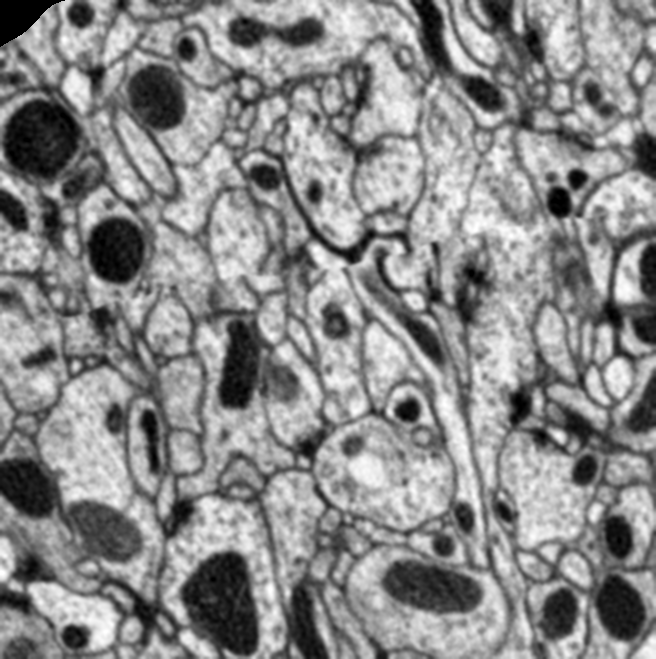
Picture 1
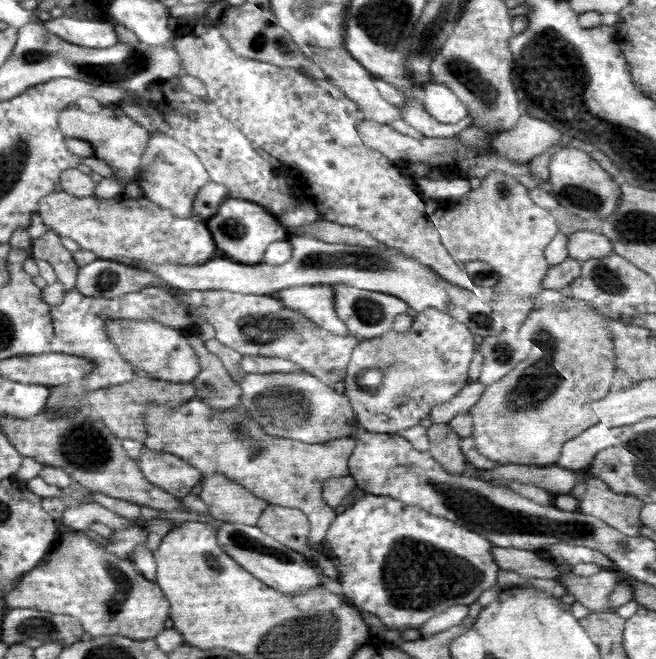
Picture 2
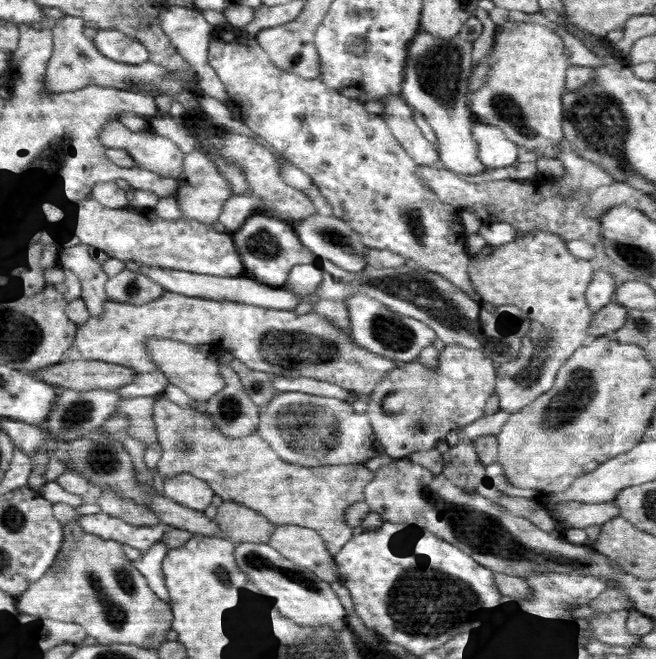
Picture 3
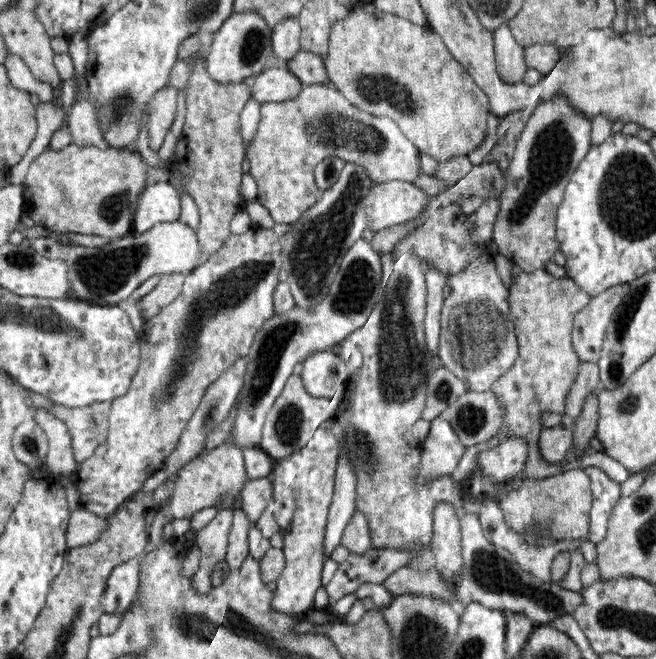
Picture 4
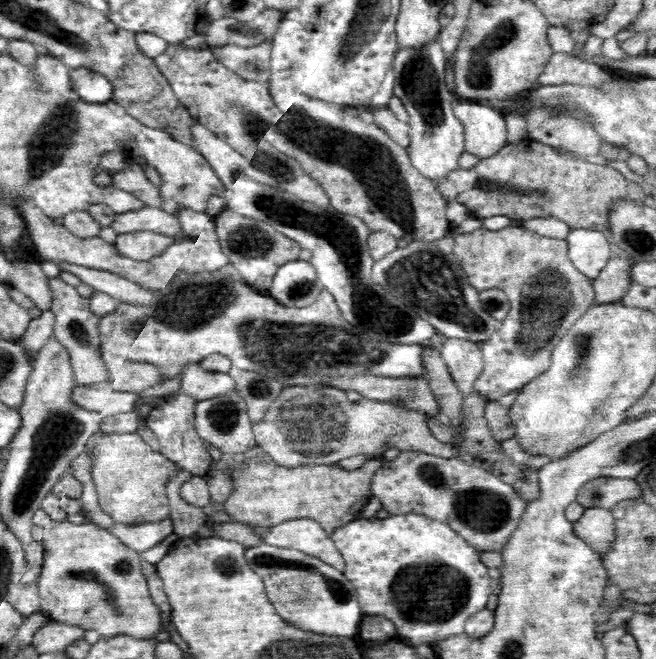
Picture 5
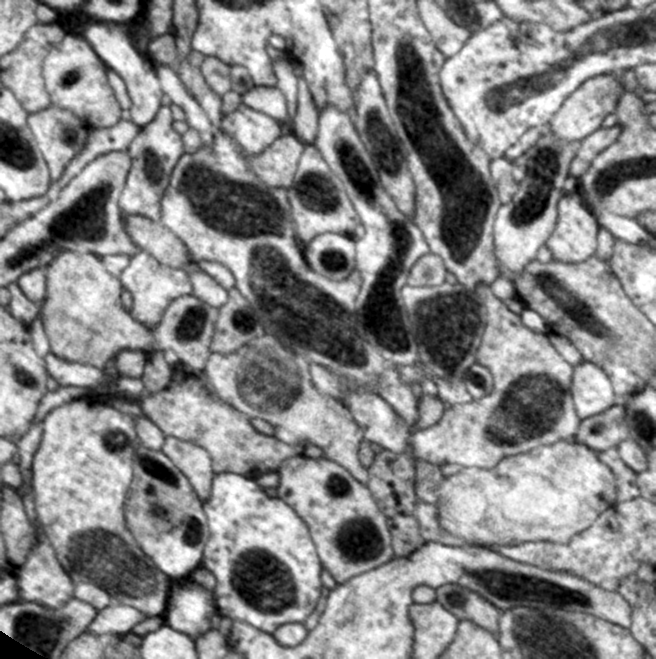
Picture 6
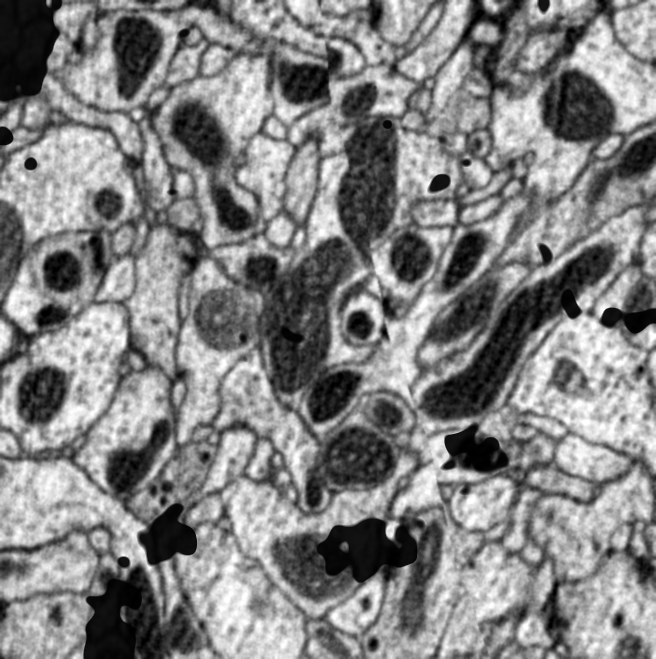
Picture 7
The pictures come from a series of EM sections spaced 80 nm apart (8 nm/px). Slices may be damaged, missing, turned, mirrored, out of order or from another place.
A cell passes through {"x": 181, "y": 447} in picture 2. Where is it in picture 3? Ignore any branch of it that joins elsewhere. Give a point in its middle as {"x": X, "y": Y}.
{"x": 246, "y": 470}

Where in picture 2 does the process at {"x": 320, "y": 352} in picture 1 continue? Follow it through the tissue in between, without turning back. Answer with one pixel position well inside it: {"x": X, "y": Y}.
{"x": 260, "y": 326}

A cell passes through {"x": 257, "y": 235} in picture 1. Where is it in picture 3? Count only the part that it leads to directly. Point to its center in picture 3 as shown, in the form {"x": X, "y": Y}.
{"x": 197, "y": 373}

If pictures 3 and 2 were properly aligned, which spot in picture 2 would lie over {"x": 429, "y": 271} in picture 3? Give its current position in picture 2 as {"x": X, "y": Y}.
{"x": 402, "y": 245}

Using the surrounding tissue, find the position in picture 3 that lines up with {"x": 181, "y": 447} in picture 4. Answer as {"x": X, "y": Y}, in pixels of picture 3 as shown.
{"x": 256, "y": 135}

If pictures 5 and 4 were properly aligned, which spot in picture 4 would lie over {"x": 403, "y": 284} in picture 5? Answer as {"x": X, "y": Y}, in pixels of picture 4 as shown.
{"x": 318, "y": 269}

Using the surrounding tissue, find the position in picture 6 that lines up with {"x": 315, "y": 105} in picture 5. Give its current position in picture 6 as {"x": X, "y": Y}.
{"x": 452, "y": 118}

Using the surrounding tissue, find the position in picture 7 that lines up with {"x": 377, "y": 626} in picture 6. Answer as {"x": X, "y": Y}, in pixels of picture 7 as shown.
{"x": 50, "y": 518}

